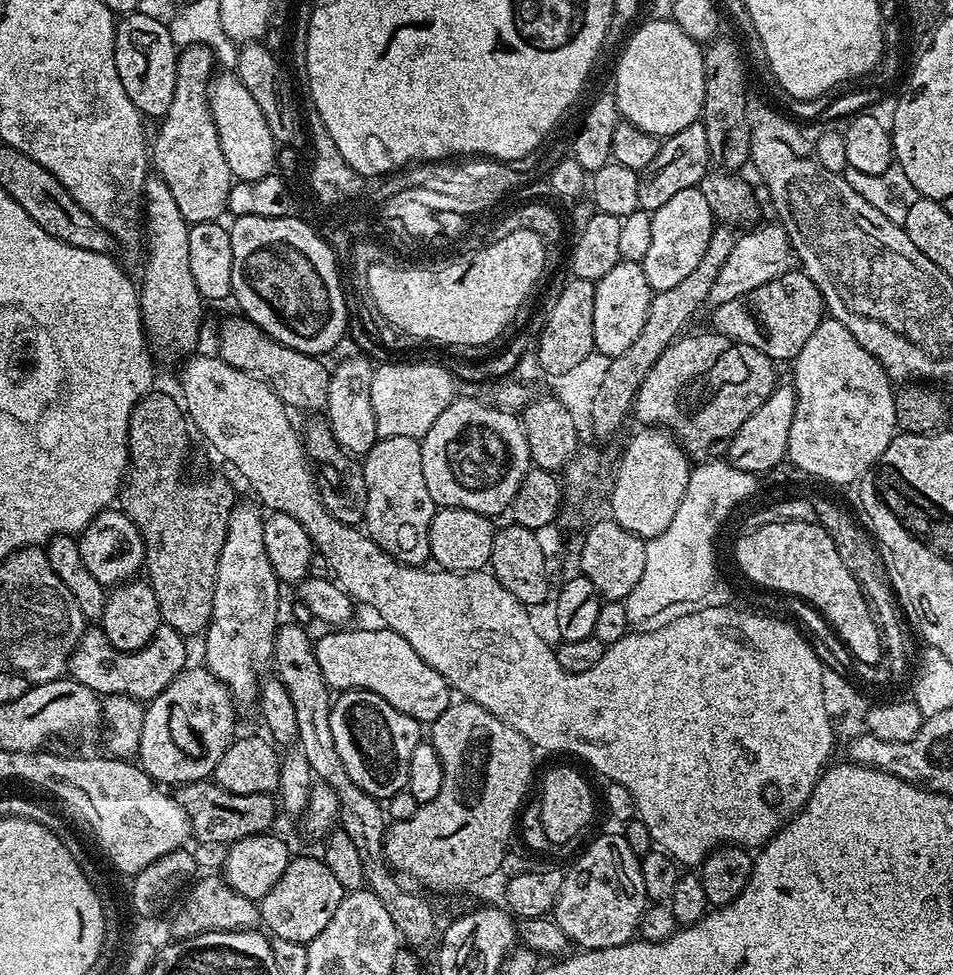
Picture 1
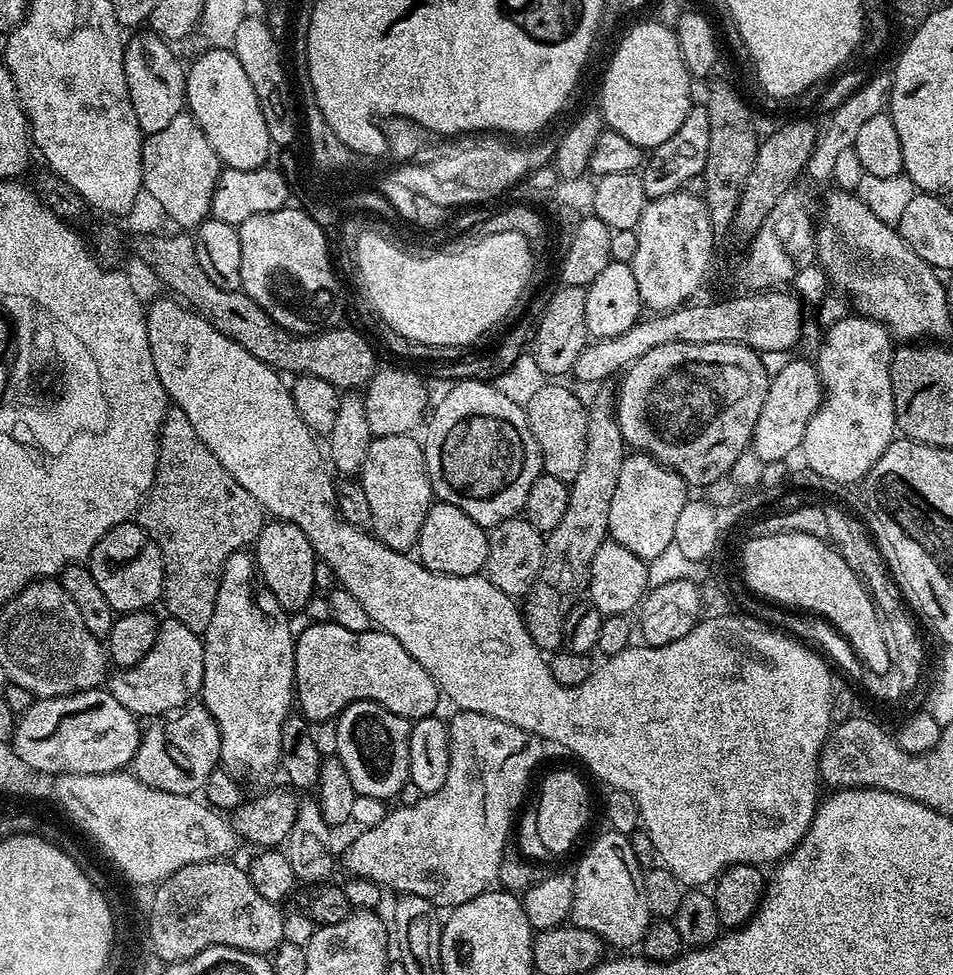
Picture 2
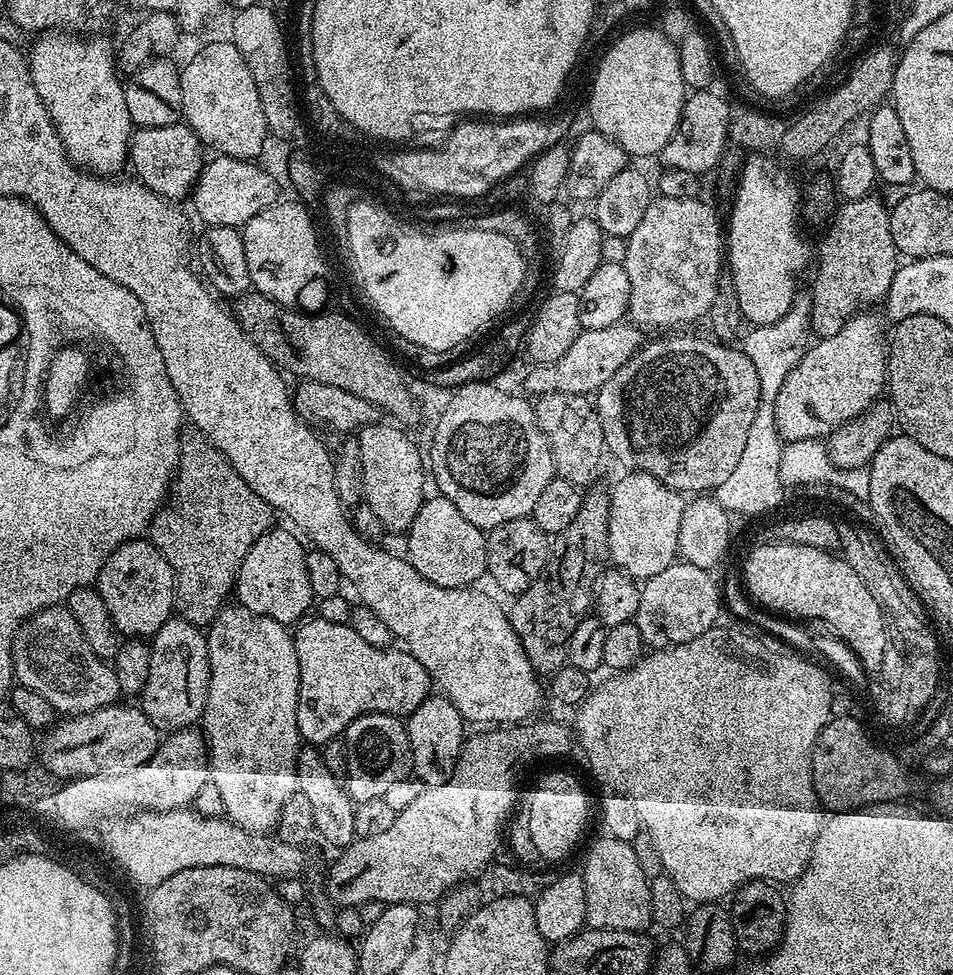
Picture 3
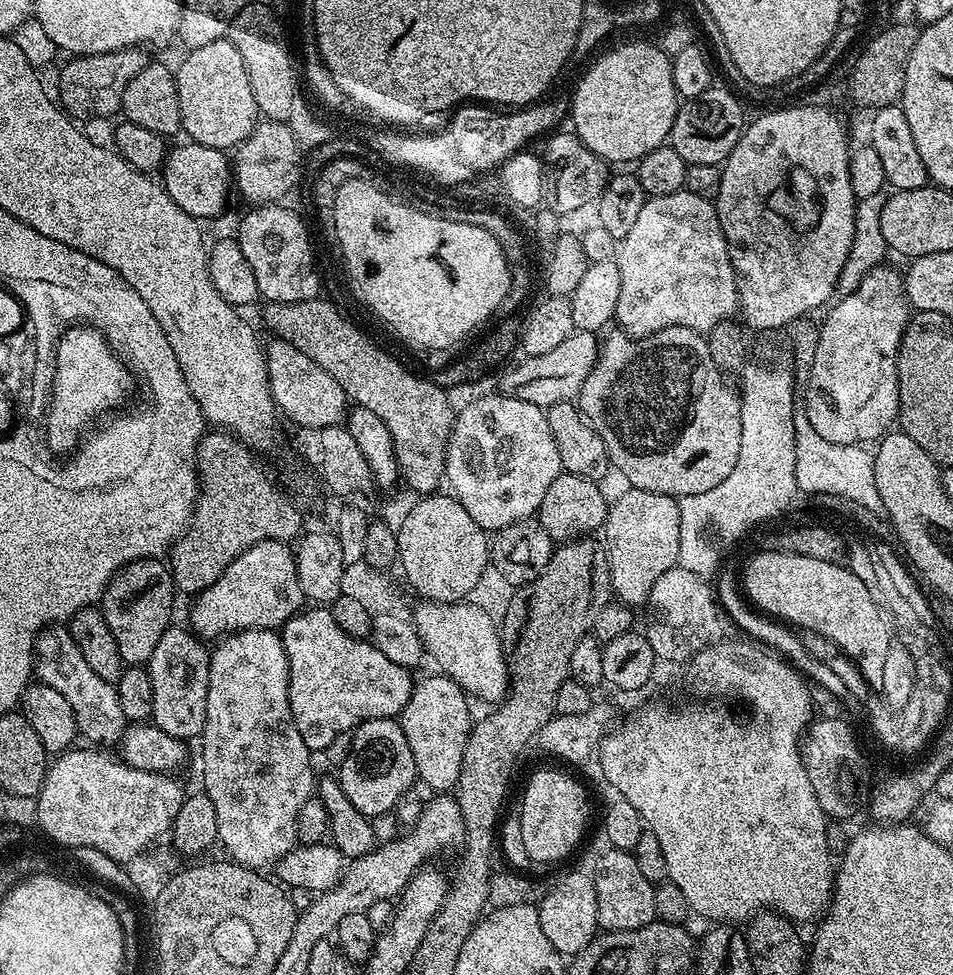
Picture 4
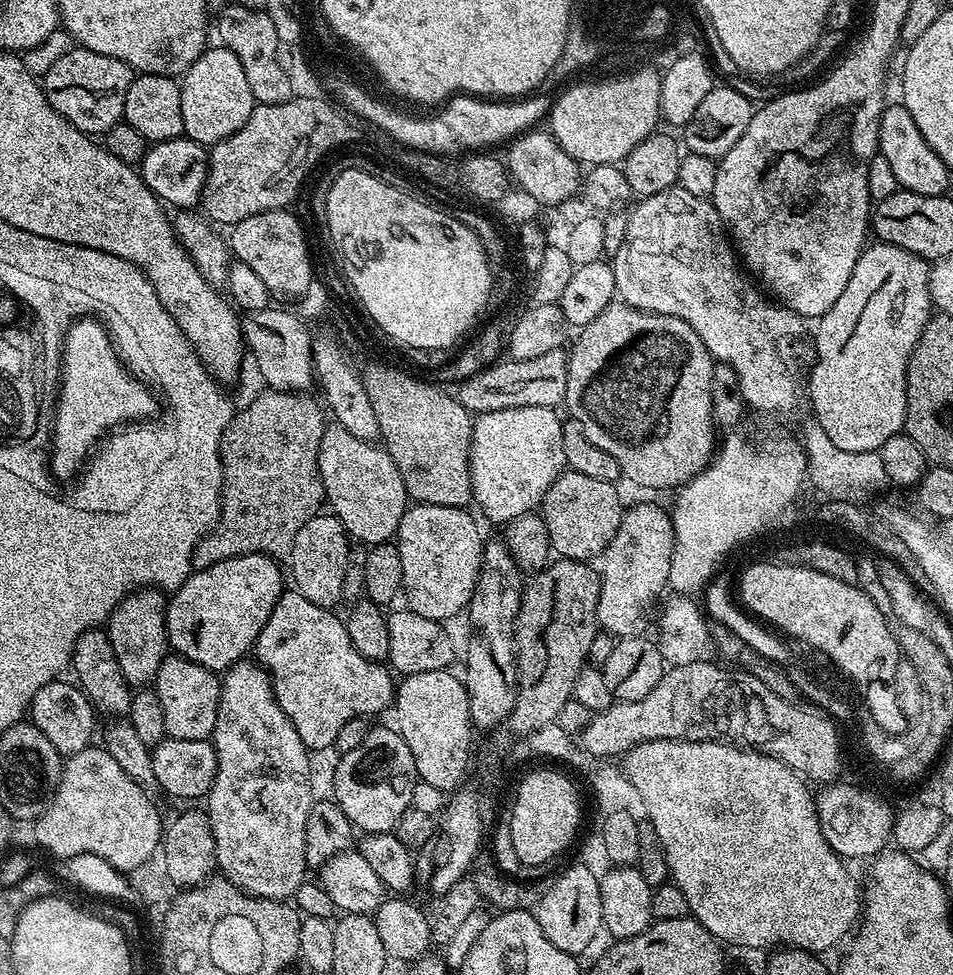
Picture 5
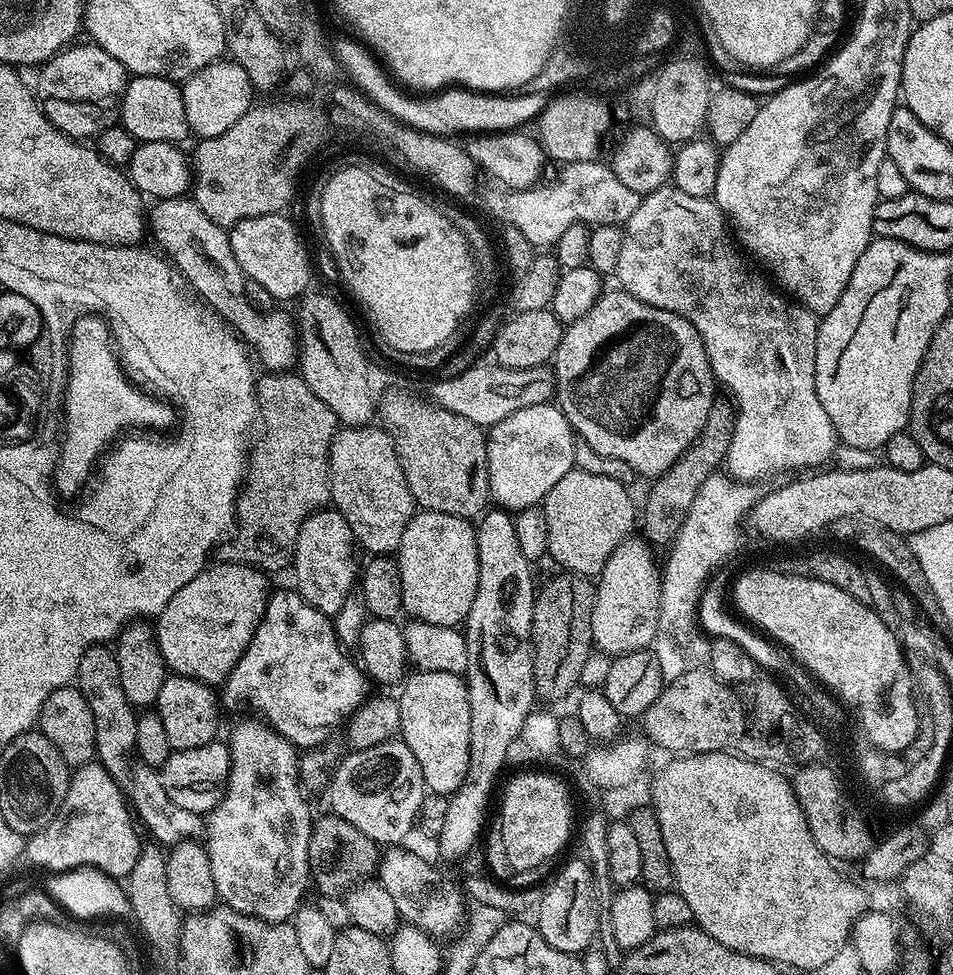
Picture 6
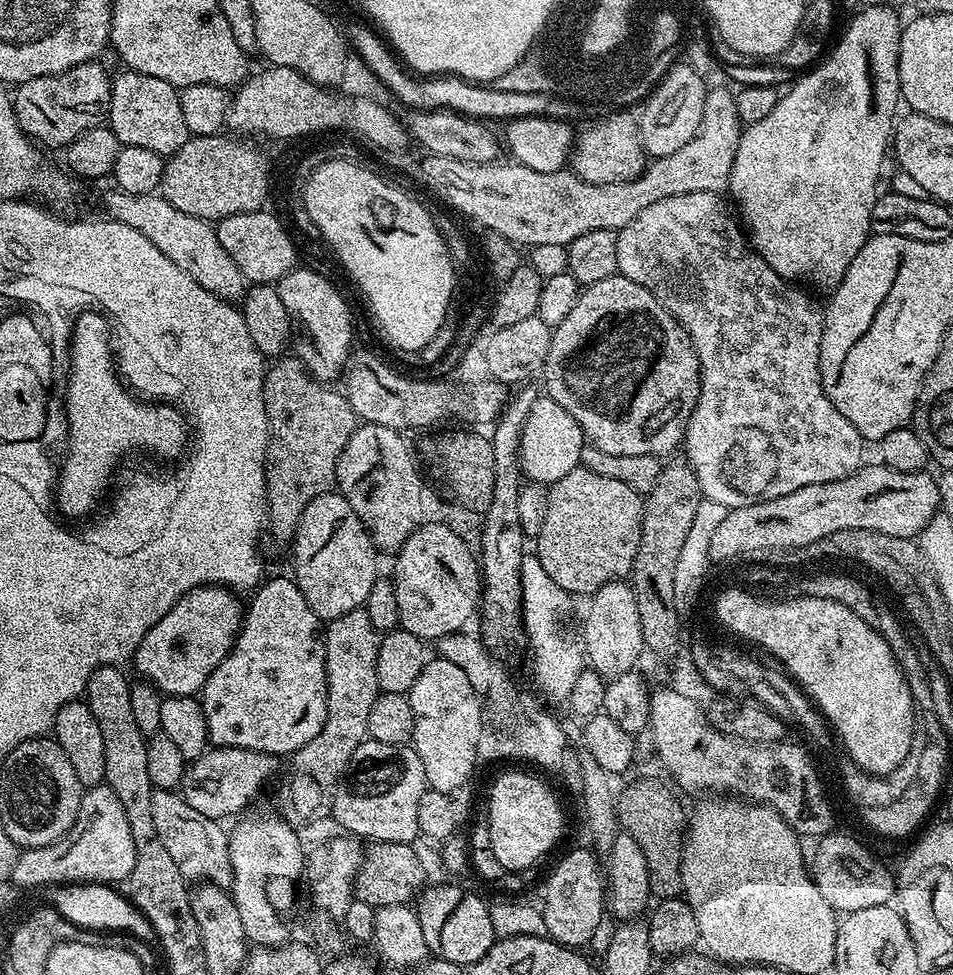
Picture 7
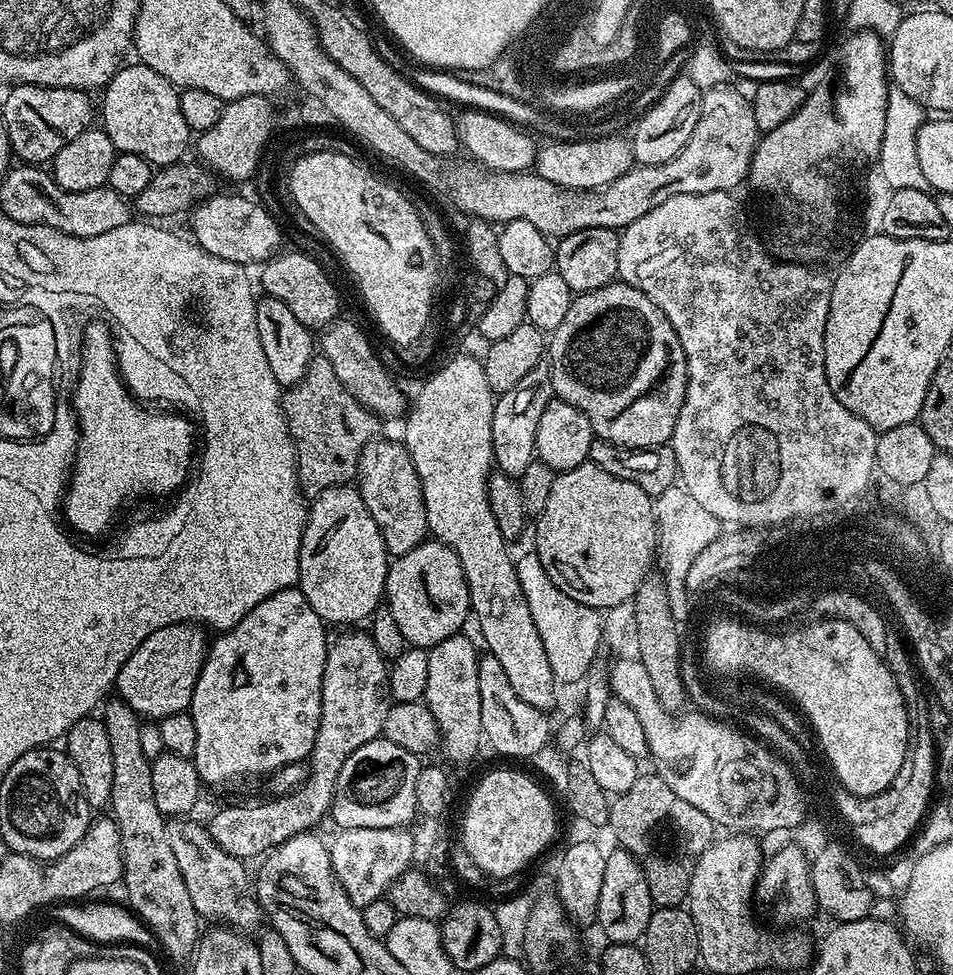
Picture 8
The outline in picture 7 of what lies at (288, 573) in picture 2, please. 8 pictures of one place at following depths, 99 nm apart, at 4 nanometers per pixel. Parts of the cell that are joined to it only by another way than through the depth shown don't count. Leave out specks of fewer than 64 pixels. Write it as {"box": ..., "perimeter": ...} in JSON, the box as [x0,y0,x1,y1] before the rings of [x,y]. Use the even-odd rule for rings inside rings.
{"box":[134,584,245,696],"perimeter":[[[203,584],[186,593],[142,638],[134,665],[145,681],[164,696],[196,696],[203,693],[214,670],[230,654],[244,623],[245,605],[235,591],[218,584]]]}

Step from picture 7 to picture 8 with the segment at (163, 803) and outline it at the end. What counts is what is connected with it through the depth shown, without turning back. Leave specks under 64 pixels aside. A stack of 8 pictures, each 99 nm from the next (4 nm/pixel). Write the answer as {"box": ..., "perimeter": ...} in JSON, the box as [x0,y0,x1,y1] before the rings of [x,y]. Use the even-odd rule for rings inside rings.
{"box":[166,819,262,934],"perimeter":[[[169,819],[166,823],[166,838],[170,838],[178,870],[182,870],[182,878],[186,878],[186,890],[190,890],[190,902],[194,902],[194,910],[205,921],[219,922],[245,934],[255,933],[261,927],[260,920],[262,924],[262,909],[250,883],[250,872],[248,876],[244,869],[247,868],[245,861],[226,854],[226,850],[214,842],[207,827],[192,819]]]}

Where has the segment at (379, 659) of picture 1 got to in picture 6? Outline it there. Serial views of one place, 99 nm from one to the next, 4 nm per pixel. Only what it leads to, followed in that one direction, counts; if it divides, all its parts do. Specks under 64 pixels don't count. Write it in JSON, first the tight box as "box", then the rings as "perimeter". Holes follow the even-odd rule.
{"box":[222,590,369,750],"perimeter":[[[295,590],[273,591],[268,598],[264,616],[260,620],[250,646],[238,658],[234,670],[224,679],[222,704],[225,709],[240,708],[249,704],[256,712],[261,712],[269,728],[282,734],[291,744],[307,750],[319,746],[329,739],[336,727],[343,725],[352,713],[364,703],[369,681],[359,663],[355,664],[344,654],[339,638],[336,637],[335,623],[323,616],[314,606],[310,606]]]}

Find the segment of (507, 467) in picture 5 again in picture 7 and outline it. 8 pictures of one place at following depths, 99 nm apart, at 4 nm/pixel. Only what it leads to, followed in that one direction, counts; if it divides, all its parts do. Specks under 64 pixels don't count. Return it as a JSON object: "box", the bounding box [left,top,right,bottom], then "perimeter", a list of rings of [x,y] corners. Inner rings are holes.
{"box":[520,394,586,486],"perimeter":[[[546,394],[537,395],[534,406],[530,406],[530,414],[526,418],[526,426],[522,426],[520,439],[520,470],[533,484],[551,486],[558,478],[566,478],[570,470],[581,467],[580,455],[586,441],[584,432],[566,414],[563,406],[558,406],[554,398]]]}

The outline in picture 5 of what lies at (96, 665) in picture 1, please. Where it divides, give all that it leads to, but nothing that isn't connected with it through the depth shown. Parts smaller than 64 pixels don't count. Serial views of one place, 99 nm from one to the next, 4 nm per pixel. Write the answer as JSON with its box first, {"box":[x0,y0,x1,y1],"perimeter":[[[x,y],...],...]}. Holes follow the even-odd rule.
{"box":[154,654,222,740],"perimeter":[[[175,654],[165,656],[154,681],[158,702],[162,702],[162,714],[166,718],[166,730],[173,740],[207,740],[218,718],[218,702],[222,680],[209,668],[198,666]]]}

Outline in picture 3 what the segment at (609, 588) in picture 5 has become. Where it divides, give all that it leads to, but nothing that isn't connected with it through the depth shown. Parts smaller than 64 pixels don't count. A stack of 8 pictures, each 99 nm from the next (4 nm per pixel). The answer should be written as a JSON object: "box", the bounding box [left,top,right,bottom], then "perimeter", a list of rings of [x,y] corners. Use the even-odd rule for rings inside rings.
{"box":[608,471,686,582],"perimeter":[[[629,471],[610,488],[608,554],[611,563],[637,582],[661,573],[678,560],[678,528],[686,503],[681,493],[645,472]]]}

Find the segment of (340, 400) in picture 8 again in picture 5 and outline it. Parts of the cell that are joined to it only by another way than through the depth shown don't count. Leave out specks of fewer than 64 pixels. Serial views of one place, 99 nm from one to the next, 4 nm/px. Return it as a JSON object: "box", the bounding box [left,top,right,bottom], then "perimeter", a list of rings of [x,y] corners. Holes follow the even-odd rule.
{"box":[192,388,326,569],"perimeter":[[[268,388],[261,396],[253,398],[249,408],[241,412],[239,409],[233,415],[220,443],[220,461],[224,471],[220,516],[198,542],[192,555],[193,569],[209,568],[214,566],[214,562],[226,562],[226,558],[245,556],[251,552],[263,552],[273,558],[291,557],[298,530],[302,530],[304,523],[321,511],[320,504],[322,506],[325,503],[323,482],[319,474],[319,447],[326,425],[326,412],[321,401],[313,396]]]}

